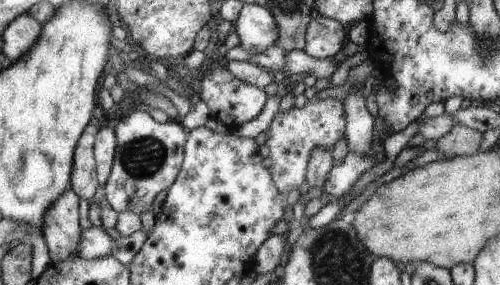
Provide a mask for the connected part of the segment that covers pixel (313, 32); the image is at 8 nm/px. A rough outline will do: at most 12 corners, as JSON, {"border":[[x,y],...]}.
{"border":[[315,18],[307,25],[304,50],[332,58],[345,46],[338,20]]}

